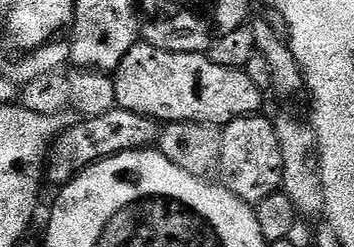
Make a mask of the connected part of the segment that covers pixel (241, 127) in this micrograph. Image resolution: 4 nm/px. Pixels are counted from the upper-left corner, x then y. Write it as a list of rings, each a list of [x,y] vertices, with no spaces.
[[[252,114],[250,118],[234,118],[221,130],[221,168],[219,171],[220,185],[233,193],[239,200],[256,204],[267,200],[267,196],[281,190],[283,180],[283,156],[279,153],[279,136],[275,136],[275,128],[270,119],[265,119],[261,114]]]

